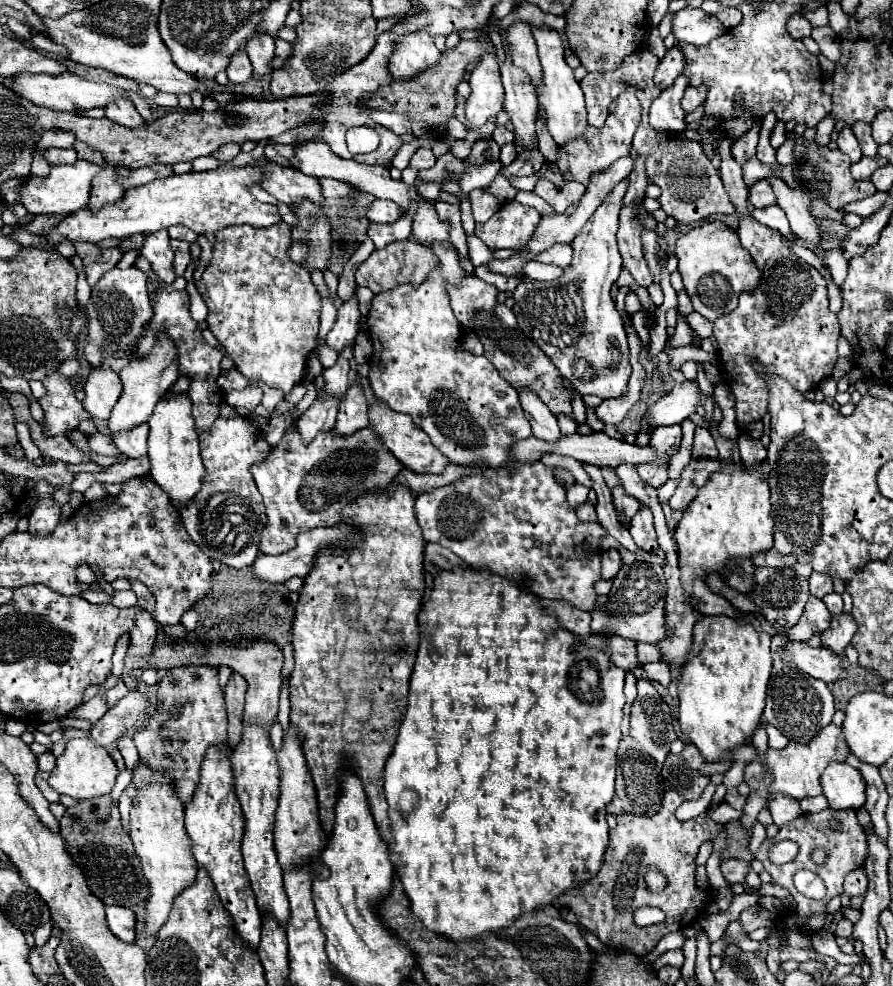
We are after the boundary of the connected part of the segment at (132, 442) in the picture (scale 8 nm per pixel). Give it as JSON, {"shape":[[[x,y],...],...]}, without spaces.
{"shape":[[[138,425],[138,429],[130,429],[130,433],[118,433],[118,437],[112,437],[116,447],[126,457],[144,457],[146,455],[146,439],[148,439],[148,425]]]}

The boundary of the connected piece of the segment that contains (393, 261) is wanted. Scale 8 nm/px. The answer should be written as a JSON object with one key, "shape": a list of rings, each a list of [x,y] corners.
{"shape":[[[404,239],[394,241],[386,245],[384,249],[376,249],[368,261],[364,261],[356,271],[356,283],[360,287],[368,287],[374,295],[384,293],[390,289],[396,289],[398,285],[410,283],[410,285],[422,285],[422,281],[430,275],[430,271],[438,265],[438,259],[430,251],[430,247],[418,243],[416,239]]]}

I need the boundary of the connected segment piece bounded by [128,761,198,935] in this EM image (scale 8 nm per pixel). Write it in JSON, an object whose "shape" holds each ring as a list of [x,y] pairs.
{"shape":[[[138,761],[132,771],[132,783],[136,787],[136,799],[132,801],[132,821],[128,831],[150,883],[150,899],[146,901],[146,933],[156,935],[170,915],[174,897],[194,883],[198,865],[190,853],[190,839],[186,837],[184,827],[184,805],[176,797],[174,779],[168,773],[152,771],[144,761]]]}

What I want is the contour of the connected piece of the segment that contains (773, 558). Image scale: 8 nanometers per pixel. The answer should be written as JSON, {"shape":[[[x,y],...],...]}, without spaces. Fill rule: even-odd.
{"shape":[[[766,551],[766,553],[758,553],[758,557],[752,557],[754,565],[760,567],[760,565],[766,565],[766,567],[782,567],[782,565],[790,565],[794,561],[790,559],[796,559],[796,557],[790,557],[790,555],[780,555],[778,551]]]}

